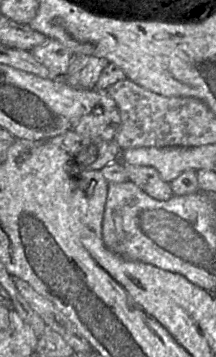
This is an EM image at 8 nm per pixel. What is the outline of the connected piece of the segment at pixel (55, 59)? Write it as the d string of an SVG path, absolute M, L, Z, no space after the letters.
M48 39L31 50L32 55L43 64L54 78L67 75L73 53L57 40Z

